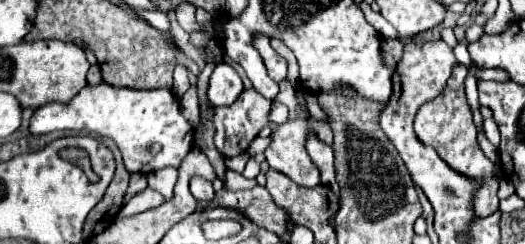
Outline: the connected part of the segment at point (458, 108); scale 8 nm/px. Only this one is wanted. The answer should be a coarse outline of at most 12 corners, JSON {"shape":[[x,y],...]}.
{"shape":[[456,63],[414,119],[418,139],[458,173],[490,177]]}

